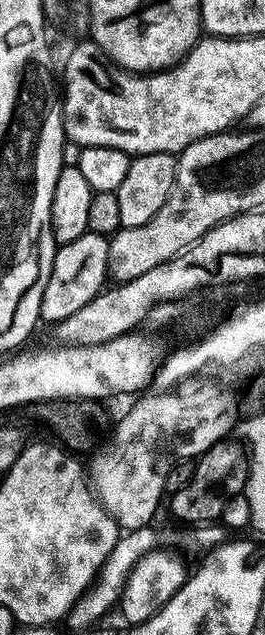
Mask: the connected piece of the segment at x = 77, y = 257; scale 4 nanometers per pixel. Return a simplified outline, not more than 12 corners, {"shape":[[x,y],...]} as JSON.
{"shape":[[108,238],[58,246],[40,318],[81,311],[108,280]]}

